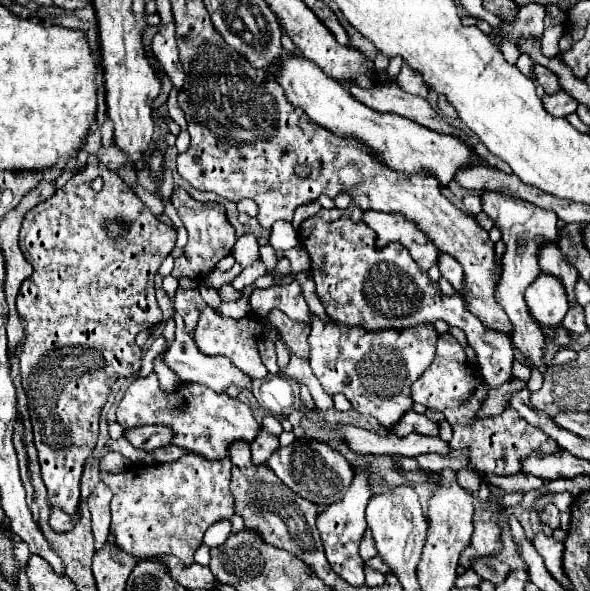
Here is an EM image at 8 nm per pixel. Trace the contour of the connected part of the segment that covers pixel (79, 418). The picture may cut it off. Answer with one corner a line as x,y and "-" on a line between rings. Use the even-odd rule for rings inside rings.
94,158
84,170
76,172
64,188
58,188
50,200
26,214
20,238
24,246
22,252
28,256
34,274
24,280
16,300
24,324
24,338
16,348
16,356
20,360
22,386
28,390
34,444
38,448
48,500
52,506
74,514
80,500
82,468
96,446
100,410
110,396
110,386
118,378
132,376
140,370
142,350
136,346
134,338
138,332
162,322
162,310
154,296
154,274
176,244
176,230
162,224
118,174
106,170
-
96,176
104,180
104,188
98,194
92,190
-
106,220
122,220
128,232
116,240
108,238
104,228

